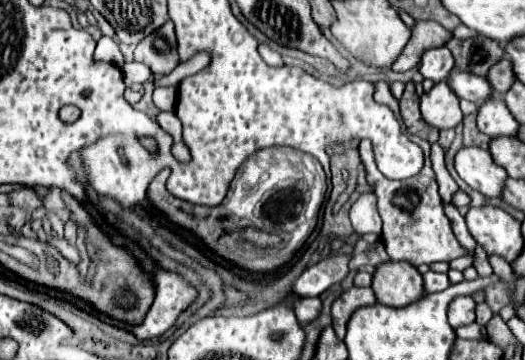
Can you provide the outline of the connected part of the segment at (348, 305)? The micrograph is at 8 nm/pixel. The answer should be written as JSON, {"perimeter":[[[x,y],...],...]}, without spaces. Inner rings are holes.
{"perimeter":[[[351,287],[339,299],[335,299],[335,303],[331,307],[331,315],[333,315],[333,329],[335,329],[337,337],[339,339],[345,337],[347,323],[359,307],[367,307],[367,305],[375,305],[375,303],[377,303],[377,299],[375,299],[373,289],[359,289],[359,287]]]}

